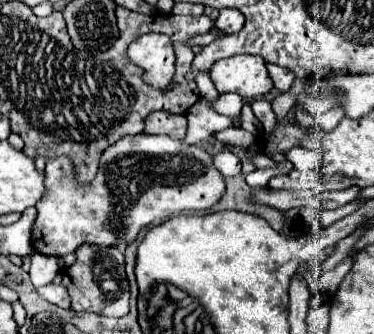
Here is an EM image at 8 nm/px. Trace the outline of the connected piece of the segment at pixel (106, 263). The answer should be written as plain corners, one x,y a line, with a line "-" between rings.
83,243
75,251
75,263
61,269
61,285
69,291
73,311
93,311
111,317
123,317
129,311
129,283
125,277
123,253
117,247
99,247

